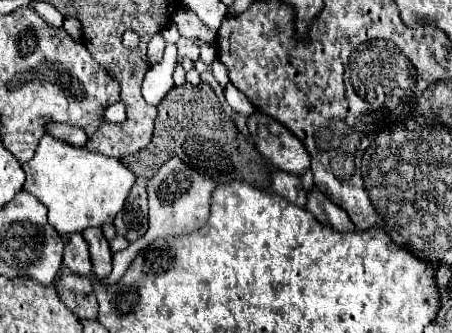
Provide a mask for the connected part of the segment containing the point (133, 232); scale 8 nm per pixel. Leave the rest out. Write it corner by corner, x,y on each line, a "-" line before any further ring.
137,181
131,187
129,197
125,201
125,207
121,209
121,215
117,215
117,219
113,223
115,223
117,233
127,237
129,243
137,241
139,237
145,235
145,231
147,231
147,191
145,191
145,183

